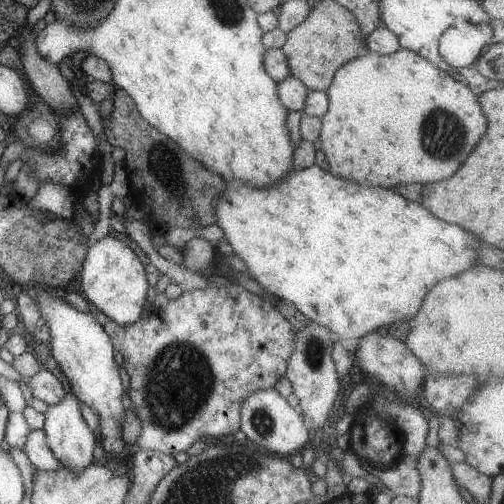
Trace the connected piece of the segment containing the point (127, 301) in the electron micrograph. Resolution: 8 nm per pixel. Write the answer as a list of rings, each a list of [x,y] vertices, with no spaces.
[[[107,233],[103,239],[87,247],[77,274],[77,288],[81,288],[81,294],[116,325],[130,325],[139,319],[145,303],[148,285],[143,269],[131,249]]]

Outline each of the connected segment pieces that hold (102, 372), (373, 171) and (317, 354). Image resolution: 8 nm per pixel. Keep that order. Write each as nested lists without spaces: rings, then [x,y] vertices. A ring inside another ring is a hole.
[[[61,291],[39,292],[36,300],[40,324],[48,329],[51,354],[66,376],[72,394],[81,404],[86,404],[98,418],[98,445],[115,459],[123,460],[122,424],[124,409],[121,405],[121,378],[119,367],[113,359],[112,342],[101,325],[90,315],[79,312],[60,299]]]
[[[401,46],[395,52],[386,55],[367,51],[361,57],[345,63],[334,72],[332,84],[325,92],[328,94],[328,107],[325,114],[320,116],[321,128],[318,132],[318,140],[320,141],[320,149],[324,152],[325,160],[329,165],[329,172],[333,176],[345,178],[348,181],[353,180],[363,186],[393,188],[393,186],[411,184],[411,182],[427,184],[427,182],[445,180],[459,168],[459,164],[467,158],[467,154],[479,142],[479,138],[485,134],[485,128],[487,128],[487,122],[485,122],[485,116],[477,104],[477,98],[467,85],[454,80],[447,69],[439,70],[439,67],[427,59]]]
[[[317,323],[306,324],[305,330],[297,331],[294,337],[294,349],[288,358],[284,376],[290,382],[293,394],[297,398],[295,408],[299,414],[311,420],[315,428],[322,428],[327,422],[329,410],[333,406],[335,396],[339,392],[339,377],[337,376],[331,349],[334,336],[330,330]]]

